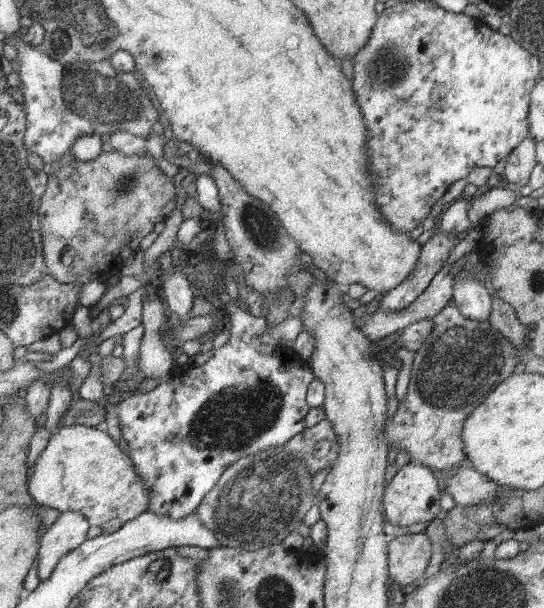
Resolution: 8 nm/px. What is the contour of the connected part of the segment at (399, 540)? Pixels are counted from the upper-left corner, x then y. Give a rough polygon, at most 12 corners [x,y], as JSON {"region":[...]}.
{"region":[[425,533],[391,537],[389,576],[408,591],[431,555]]}

